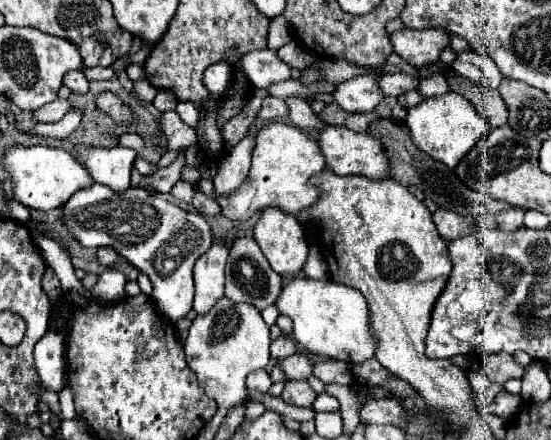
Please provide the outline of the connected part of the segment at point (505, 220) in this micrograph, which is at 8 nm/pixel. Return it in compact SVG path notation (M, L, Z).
M511 207L503 213L497 213L495 223L497 223L497 229L501 229L501 231L515 231L523 225L523 211Z

